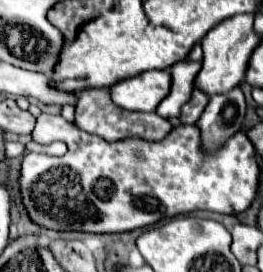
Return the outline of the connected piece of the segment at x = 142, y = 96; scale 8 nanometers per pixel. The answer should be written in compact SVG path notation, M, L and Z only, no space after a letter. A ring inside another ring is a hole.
M147 70L139 76L125 78L111 86L111 98L123 110L131 112L155 112L157 104L171 90L169 70Z

